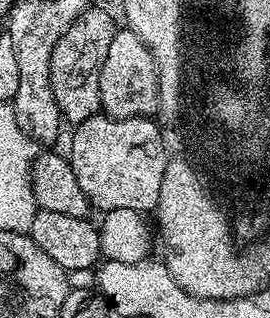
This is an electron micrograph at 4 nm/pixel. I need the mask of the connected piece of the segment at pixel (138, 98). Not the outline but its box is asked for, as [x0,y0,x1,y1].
[99,30,159,120]

